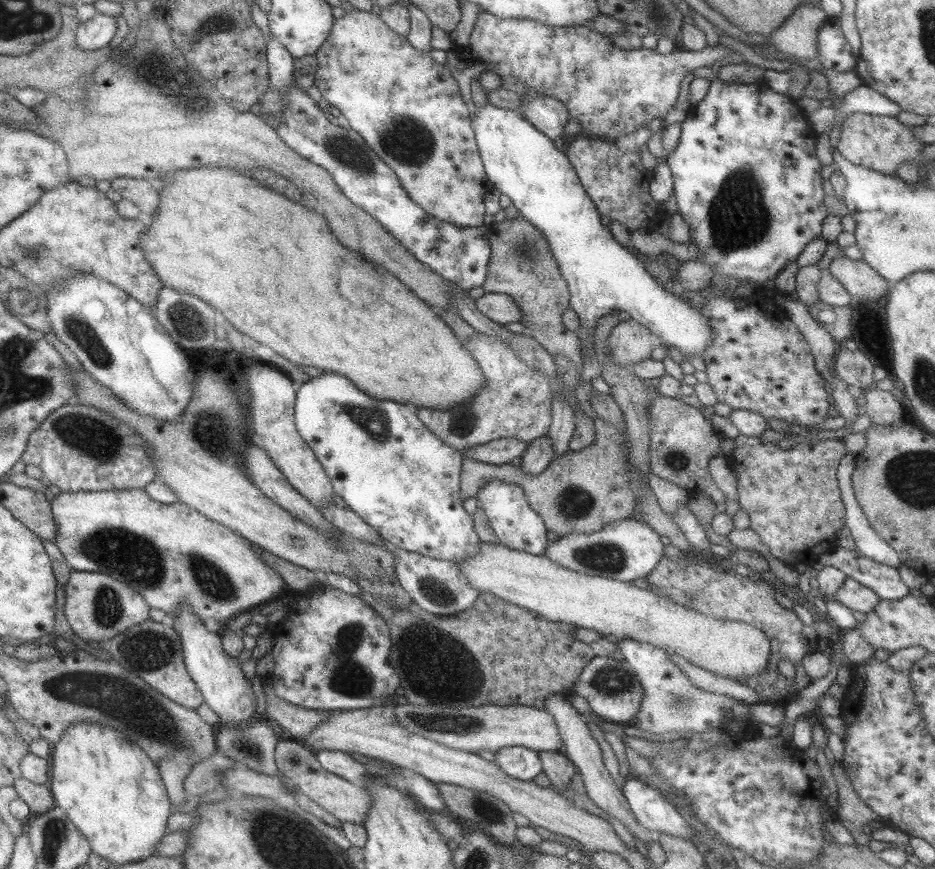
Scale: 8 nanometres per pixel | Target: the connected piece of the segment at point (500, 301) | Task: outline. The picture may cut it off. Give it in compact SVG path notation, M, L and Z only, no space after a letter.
M483 293L474 304L489 320L499 324L519 321L519 307L510 296L501 293Z

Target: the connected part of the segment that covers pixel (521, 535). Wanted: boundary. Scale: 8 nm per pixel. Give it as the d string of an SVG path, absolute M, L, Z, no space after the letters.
M488 481L475 492L476 505L483 509L497 543L511 550L523 551L532 555L541 555L547 546L547 530L543 519L527 504L523 490L518 485L509 485L502 481Z

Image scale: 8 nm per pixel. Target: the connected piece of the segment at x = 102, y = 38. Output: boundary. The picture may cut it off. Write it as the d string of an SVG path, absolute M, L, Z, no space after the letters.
M96 13L88 20L80 21L77 25L75 43L81 50L97 50L108 46L117 30L115 17Z

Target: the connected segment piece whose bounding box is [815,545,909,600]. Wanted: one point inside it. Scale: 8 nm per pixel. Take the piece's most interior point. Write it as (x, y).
(883, 580)

